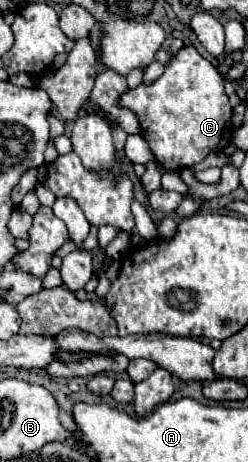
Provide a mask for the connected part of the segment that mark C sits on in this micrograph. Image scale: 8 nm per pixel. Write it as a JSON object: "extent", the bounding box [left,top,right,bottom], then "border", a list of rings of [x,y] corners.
{"extent":[118,45,232,171],"border":[[[192,45],[182,47],[156,81],[124,91],[118,97],[118,105],[138,117],[142,137],[166,171],[192,167],[206,159],[208,153],[220,153],[232,143],[232,105],[224,91],[224,79]]]}

